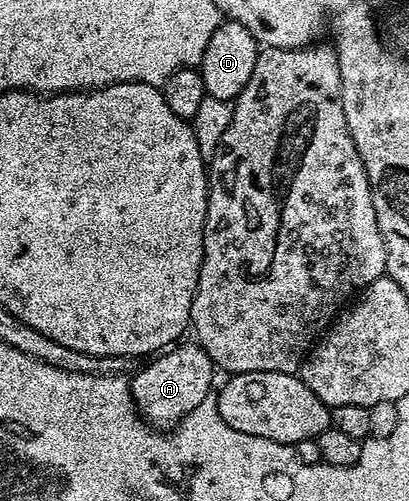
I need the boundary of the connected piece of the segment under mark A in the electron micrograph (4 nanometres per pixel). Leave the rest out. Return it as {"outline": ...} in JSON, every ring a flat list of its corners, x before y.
{"outline":[[196,343,181,344,174,344,154,356,145,363,150,365,142,364,131,377,131,392,137,412,157,431,169,431,180,425,181,420,195,411,195,407,199,407,199,403,203,403,203,399,210,396,214,388,215,366,207,351,203,351]]}

